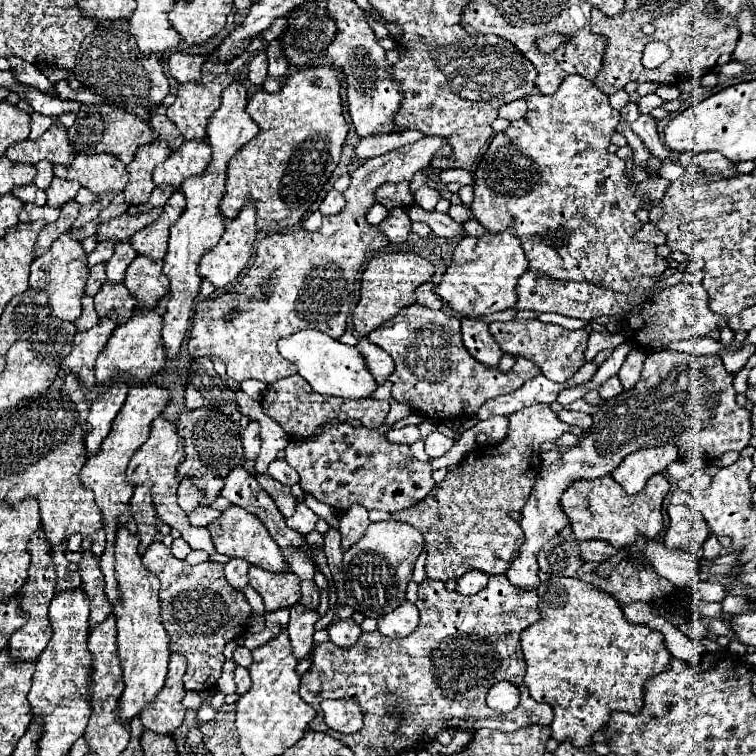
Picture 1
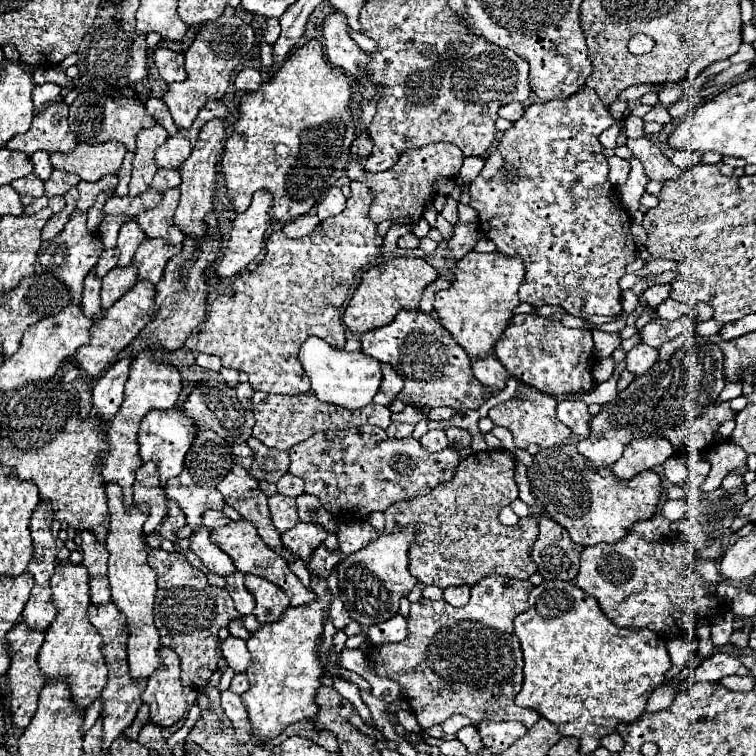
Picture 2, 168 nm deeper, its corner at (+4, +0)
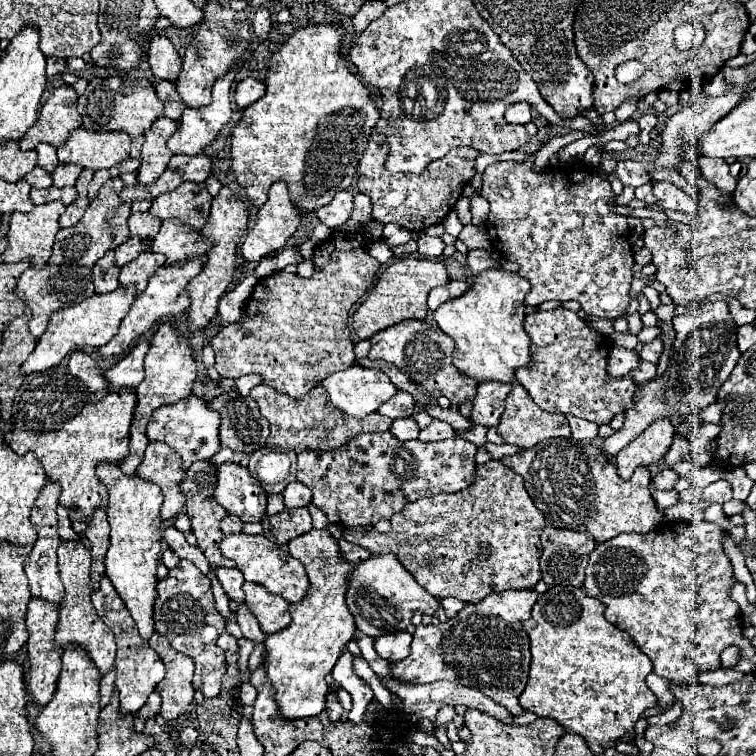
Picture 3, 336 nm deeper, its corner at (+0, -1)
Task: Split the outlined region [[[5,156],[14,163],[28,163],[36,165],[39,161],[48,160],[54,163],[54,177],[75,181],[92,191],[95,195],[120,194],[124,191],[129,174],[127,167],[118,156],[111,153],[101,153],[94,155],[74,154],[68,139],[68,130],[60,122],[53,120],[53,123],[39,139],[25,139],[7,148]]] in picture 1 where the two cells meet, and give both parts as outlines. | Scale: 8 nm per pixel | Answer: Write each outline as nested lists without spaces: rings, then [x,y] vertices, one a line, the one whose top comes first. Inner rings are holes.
[[[60,122],[53,123],[39,139],[25,139],[7,148],[5,156],[14,163],[36,165],[39,161],[48,160],[54,164],[69,166],[76,154],[73,153],[68,139],[68,130]]]
[[[111,153],[76,154],[69,166],[54,164],[53,173],[54,177],[78,182],[95,195],[120,194],[129,179],[125,163]]]

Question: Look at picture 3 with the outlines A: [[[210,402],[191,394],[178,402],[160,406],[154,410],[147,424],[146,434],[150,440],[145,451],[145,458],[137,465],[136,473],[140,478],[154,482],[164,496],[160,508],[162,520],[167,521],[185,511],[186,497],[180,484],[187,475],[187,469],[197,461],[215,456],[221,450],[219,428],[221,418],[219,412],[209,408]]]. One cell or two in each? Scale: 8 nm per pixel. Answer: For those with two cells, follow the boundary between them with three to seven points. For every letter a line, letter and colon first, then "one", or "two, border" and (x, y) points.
A: two, border (150, 441), (162, 441), (169, 445), (180, 456), (181, 465), (186, 469)

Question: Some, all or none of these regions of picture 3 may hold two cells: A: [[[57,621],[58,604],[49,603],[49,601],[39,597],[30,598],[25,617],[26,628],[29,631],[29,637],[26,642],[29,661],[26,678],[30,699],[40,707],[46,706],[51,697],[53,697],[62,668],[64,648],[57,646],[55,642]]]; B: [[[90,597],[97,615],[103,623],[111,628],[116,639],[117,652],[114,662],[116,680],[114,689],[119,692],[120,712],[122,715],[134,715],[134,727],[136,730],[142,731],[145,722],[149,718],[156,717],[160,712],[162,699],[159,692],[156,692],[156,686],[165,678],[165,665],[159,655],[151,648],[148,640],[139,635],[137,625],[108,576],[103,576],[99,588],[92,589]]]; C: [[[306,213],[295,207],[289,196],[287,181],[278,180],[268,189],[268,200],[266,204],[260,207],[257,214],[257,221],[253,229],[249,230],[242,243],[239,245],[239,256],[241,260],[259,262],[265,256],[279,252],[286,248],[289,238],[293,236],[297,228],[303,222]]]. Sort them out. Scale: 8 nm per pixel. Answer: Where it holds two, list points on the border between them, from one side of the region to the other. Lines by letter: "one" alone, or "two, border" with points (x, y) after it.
A: one
B: two, border (155, 691), (148, 696), (134, 714)
C: one

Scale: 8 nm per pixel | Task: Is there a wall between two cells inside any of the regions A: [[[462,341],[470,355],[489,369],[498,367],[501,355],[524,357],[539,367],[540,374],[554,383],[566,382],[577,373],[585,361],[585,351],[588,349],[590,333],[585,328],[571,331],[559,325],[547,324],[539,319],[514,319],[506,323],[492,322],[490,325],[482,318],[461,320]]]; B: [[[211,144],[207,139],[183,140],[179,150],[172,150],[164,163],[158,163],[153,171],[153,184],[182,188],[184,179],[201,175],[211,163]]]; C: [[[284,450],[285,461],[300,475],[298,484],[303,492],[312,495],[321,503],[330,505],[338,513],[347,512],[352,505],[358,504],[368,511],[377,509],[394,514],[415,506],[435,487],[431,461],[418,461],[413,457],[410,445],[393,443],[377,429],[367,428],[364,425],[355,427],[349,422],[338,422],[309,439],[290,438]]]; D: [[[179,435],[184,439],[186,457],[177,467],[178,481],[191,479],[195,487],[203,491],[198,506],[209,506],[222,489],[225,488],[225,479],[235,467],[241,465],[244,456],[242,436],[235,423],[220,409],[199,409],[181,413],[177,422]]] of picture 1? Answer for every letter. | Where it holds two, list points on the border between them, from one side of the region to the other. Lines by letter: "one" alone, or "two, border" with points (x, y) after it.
A: two, border (488, 325), (489, 334), (502, 353)
B: one
C: one
D: one

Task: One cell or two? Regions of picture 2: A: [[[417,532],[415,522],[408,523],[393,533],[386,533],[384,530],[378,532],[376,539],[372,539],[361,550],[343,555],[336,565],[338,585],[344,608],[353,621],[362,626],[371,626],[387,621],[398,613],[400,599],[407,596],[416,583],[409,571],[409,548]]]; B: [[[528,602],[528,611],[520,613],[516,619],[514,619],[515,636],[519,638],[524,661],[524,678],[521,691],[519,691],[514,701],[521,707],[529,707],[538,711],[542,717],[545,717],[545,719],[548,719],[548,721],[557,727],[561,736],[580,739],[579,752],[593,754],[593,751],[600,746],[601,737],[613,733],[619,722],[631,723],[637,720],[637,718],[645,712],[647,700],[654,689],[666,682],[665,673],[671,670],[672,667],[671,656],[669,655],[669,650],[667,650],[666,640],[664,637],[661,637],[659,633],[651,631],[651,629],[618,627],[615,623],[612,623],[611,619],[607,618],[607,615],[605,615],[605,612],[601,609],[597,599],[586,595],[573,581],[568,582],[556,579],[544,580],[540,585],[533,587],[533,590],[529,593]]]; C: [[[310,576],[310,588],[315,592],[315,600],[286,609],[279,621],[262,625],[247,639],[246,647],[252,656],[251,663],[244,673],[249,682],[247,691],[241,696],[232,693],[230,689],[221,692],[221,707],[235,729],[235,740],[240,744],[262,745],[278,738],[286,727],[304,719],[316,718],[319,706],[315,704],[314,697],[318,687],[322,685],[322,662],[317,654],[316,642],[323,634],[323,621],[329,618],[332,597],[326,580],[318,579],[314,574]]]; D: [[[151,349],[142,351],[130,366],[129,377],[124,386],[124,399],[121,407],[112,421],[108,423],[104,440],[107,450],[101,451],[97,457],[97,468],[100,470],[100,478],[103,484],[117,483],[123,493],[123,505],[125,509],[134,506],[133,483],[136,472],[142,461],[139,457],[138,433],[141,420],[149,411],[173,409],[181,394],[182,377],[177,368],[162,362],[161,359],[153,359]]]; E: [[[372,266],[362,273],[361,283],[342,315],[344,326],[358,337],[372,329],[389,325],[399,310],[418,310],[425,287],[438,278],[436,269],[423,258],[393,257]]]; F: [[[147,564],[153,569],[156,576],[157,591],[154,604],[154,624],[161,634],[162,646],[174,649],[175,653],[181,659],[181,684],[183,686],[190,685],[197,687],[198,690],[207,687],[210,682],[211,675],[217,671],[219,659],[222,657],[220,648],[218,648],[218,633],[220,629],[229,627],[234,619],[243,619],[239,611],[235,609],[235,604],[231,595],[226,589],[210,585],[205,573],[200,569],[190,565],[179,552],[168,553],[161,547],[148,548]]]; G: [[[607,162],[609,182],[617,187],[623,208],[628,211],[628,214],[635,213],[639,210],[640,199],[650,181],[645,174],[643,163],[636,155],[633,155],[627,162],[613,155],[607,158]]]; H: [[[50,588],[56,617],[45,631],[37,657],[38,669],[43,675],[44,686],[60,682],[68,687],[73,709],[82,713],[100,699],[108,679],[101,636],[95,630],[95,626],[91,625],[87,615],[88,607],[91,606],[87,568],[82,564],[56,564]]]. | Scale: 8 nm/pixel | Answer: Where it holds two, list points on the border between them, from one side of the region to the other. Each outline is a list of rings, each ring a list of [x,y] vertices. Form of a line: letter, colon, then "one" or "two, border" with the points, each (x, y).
A: one
B: one
C: two, border (240, 696), (247, 713), (251, 744)
D: one
E: one
F: one
G: two, border (627, 162), (629, 170), (626, 178), (617, 187)
H: one

